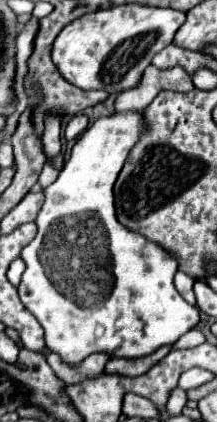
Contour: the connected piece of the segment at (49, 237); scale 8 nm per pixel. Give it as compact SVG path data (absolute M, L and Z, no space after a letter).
M143 112L111 114L95 120L77 138L59 178L45 188L45 204L35 220L37 236L21 250L25 272L17 288L19 298L43 326L45 346L65 362L81 362L93 352L109 352L113 358L147 356L163 344L177 342L181 334L199 322L199 310L187 304L175 290L175 260L159 244L123 228L115 214L113 184L141 130Z

